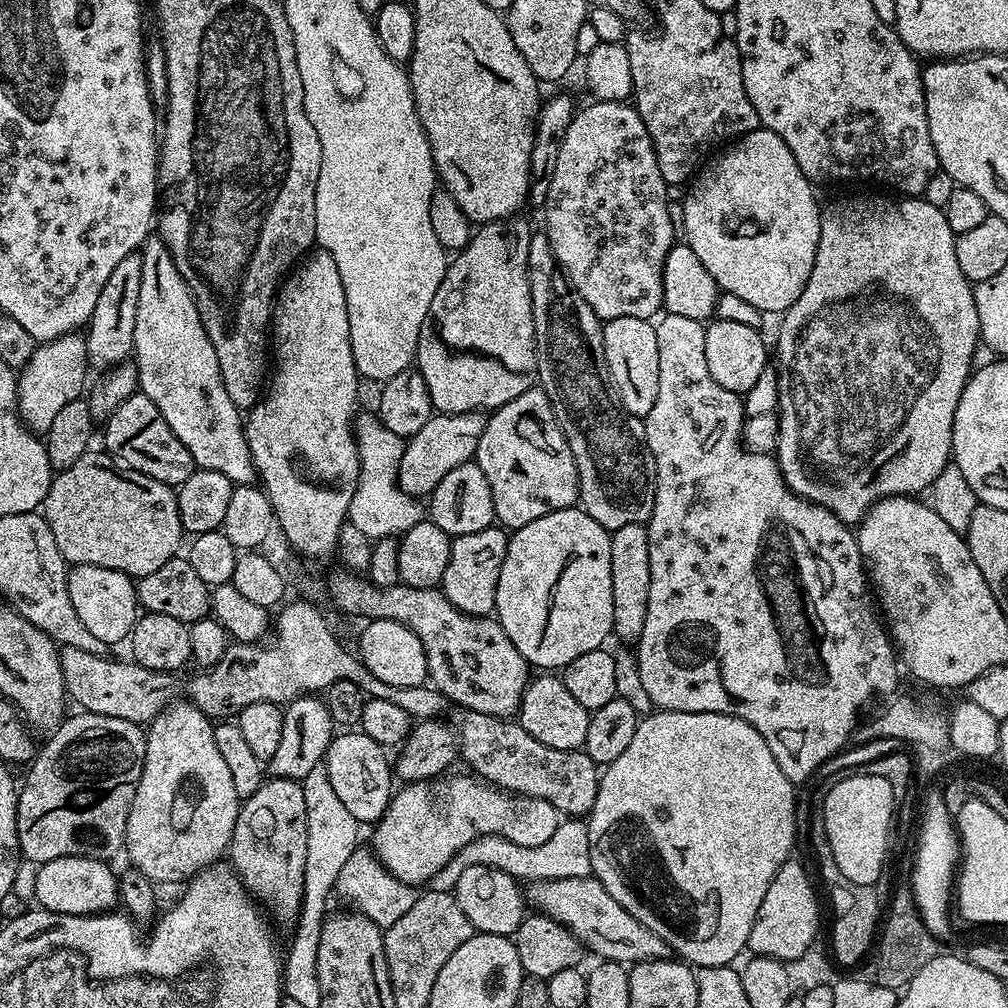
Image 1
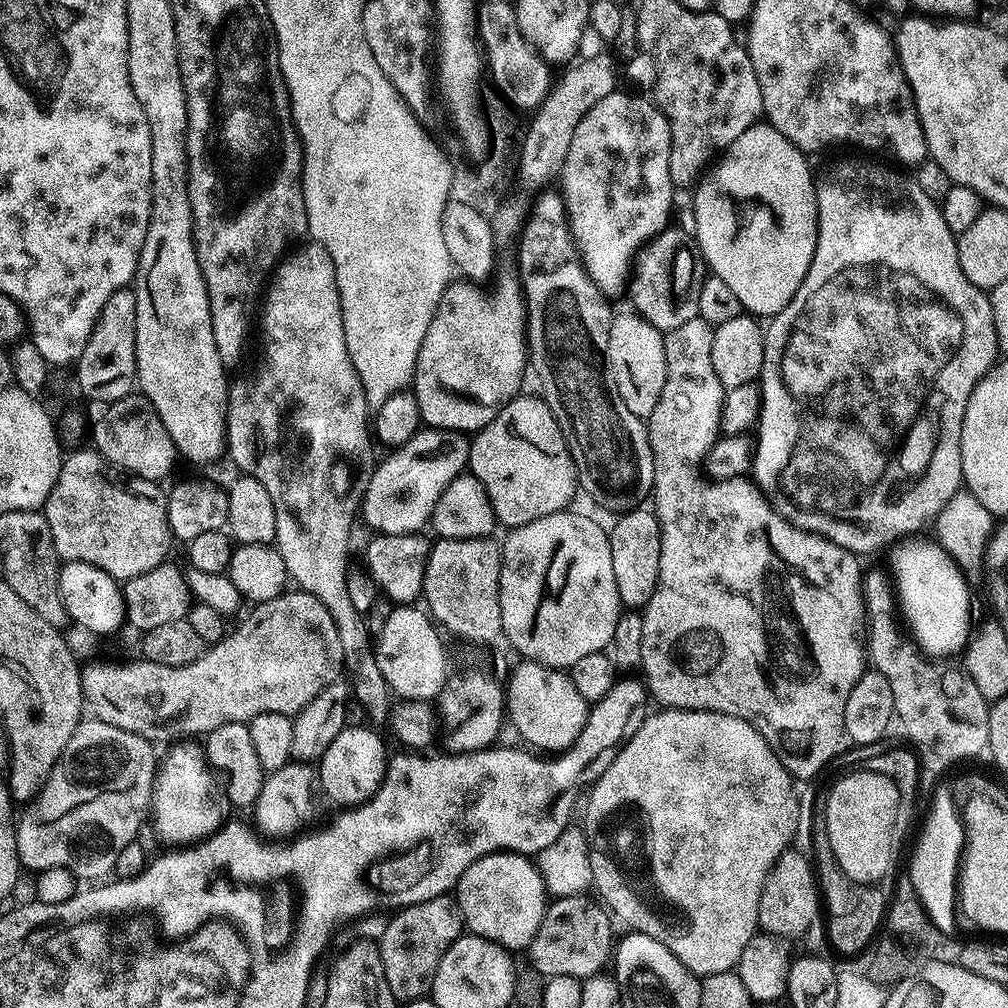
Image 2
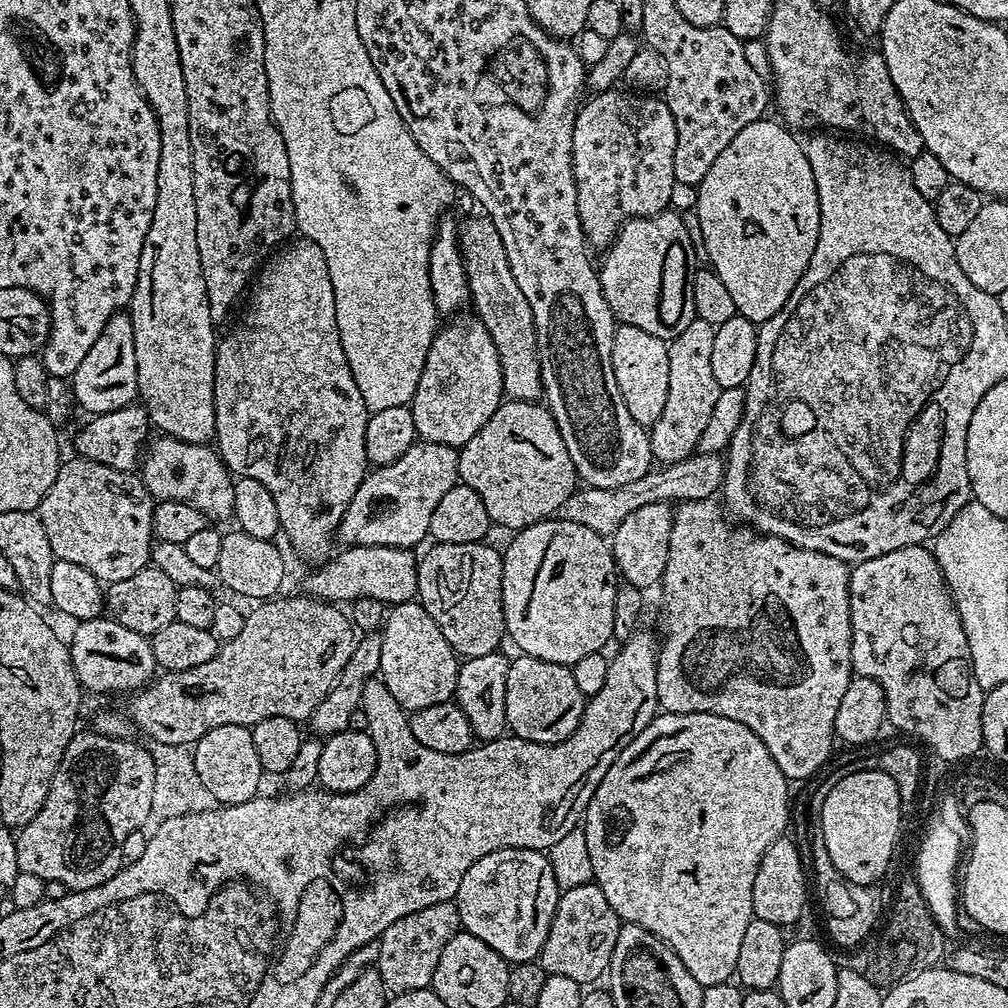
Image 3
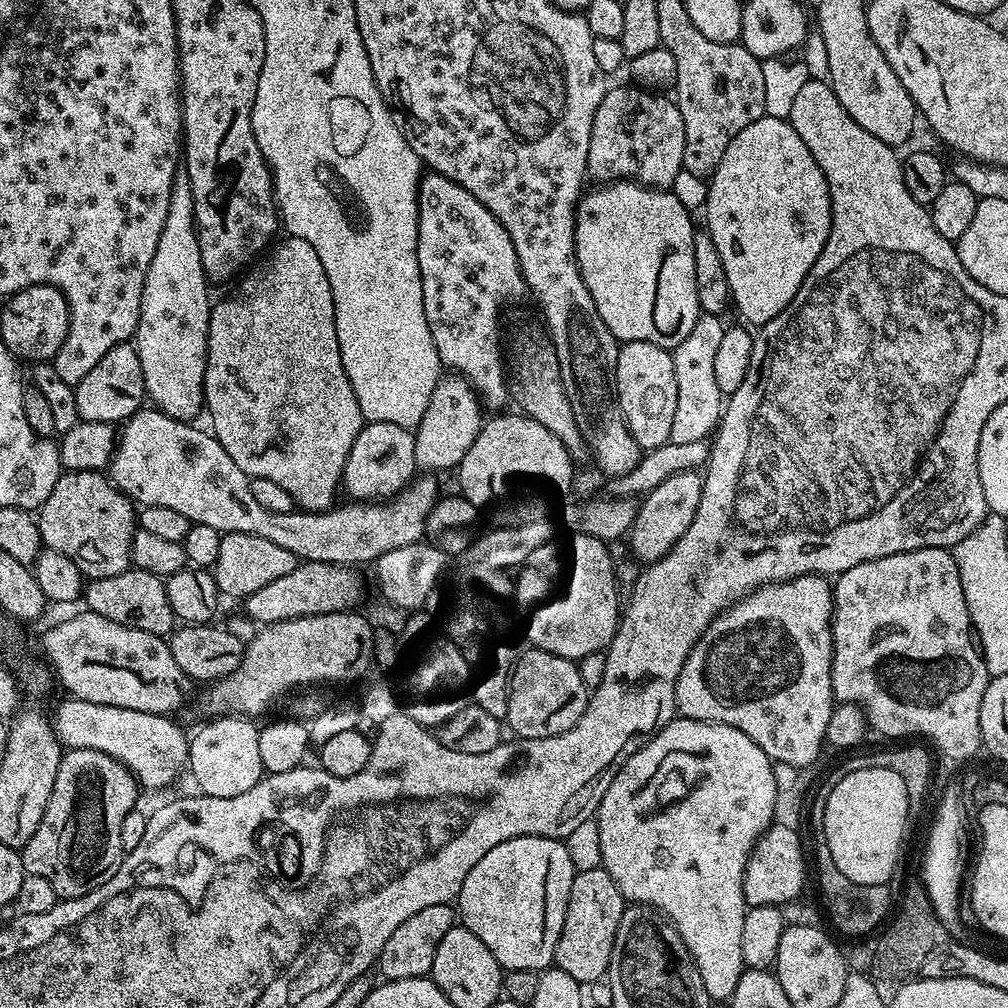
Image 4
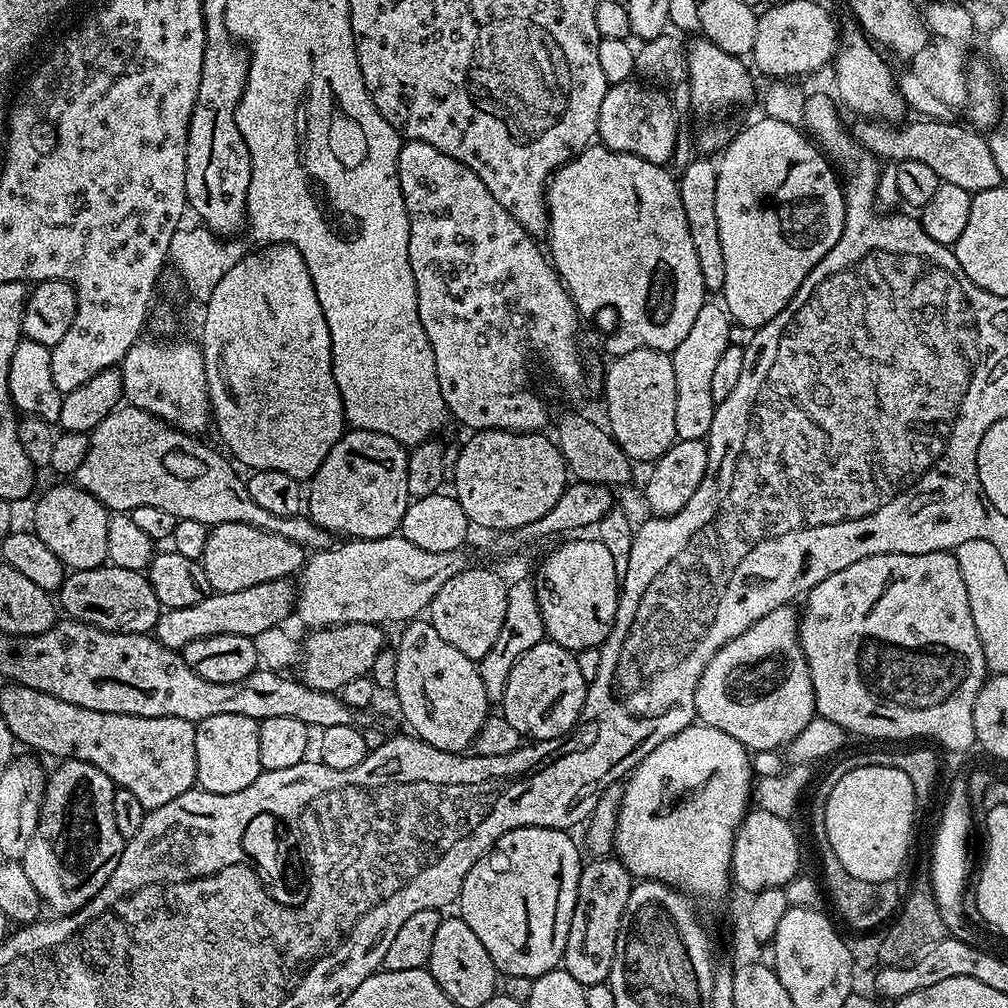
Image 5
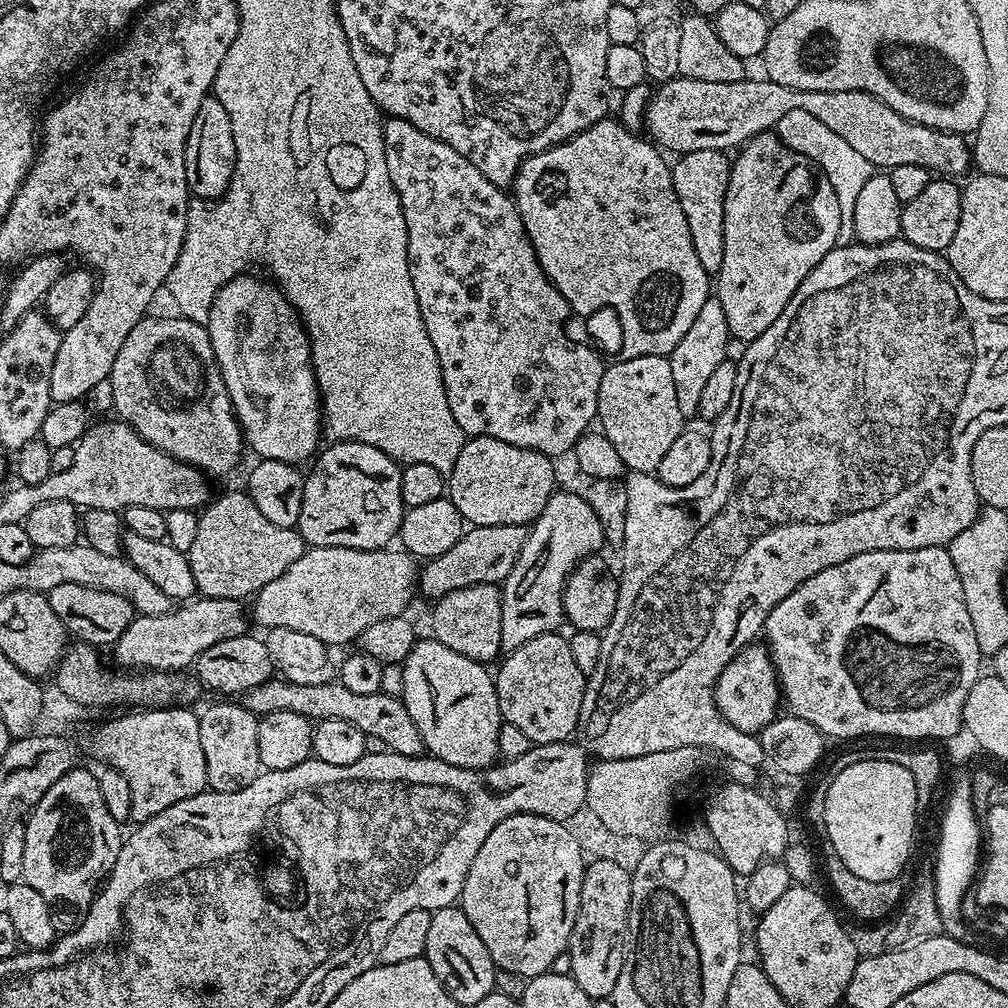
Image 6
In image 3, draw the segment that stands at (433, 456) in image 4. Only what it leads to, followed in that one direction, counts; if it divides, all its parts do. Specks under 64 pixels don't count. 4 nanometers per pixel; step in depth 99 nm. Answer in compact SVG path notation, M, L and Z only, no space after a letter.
M482 340L480 344L460 344L460 408L448 392L418 388L414 390L411 402L414 430L420 440L438 442L457 450L464 447L492 415L500 408L505 399L502 382L502 366L498 358L498 350L492 340Z

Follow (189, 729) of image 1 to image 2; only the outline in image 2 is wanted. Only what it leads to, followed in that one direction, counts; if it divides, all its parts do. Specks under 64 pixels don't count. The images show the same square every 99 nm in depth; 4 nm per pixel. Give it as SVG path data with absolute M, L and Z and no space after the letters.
M176 742L172 746L165 756L163 753L156 770L150 803L150 828L152 824L157 838L165 840L170 844L168 846L191 846L208 839L225 823L226 796L199 743Z

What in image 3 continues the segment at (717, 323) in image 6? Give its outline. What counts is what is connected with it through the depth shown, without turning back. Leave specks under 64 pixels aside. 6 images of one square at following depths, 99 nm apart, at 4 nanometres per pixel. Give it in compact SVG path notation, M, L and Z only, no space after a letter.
M695 319L668 344L670 394L666 394L662 418L658 418L650 429L652 454L661 465L673 464L693 455L697 451L702 430L706 430L706 422L710 422L710 414L714 414L714 402L718 402L721 390L718 382L714 382L710 367L715 333L716 325Z

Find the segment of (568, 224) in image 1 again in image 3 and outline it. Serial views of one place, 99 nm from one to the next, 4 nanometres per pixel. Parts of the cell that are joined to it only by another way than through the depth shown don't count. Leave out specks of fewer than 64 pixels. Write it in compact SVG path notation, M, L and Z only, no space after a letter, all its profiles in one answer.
M609 90L607 92L595 93L591 98L585 99L581 103L574 122L574 138L572 139L572 169L574 170L574 182L576 183L576 193L578 194L578 218L582 222L584 239L588 241L593 249L607 249L608 245L616 239L616 234L626 221L638 216L653 216L665 211L672 200L672 191L678 188L674 178L674 146L678 142L678 134L674 126L674 114L670 114L668 105L663 99L652 94L641 94L633 90Z

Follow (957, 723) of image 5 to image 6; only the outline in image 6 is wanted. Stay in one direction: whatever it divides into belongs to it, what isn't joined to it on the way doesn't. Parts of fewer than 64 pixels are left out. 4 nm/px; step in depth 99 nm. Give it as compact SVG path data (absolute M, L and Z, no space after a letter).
M947 547L874 550L858 554L846 562L838 562L838 566L826 566L826 570L818 570L818 574L806 578L802 586L790 590L790 594L786 594L786 598L782 598L782 602L778 602L778 606L770 610L762 636L768 651L772 653L772 665L780 677L782 700L787 711L793 716L806 719L828 738L841 736L842 739L848 740L851 736L876 735L905 736L908 740L916 740L908 742L948 742L962 729L966 694L970 694L974 682L982 675L982 653L978 646L978 638L974 638L974 625L970 622L970 614L966 611L966 598L962 598L962 578L958 578L958 570L954 570L954 562Z

